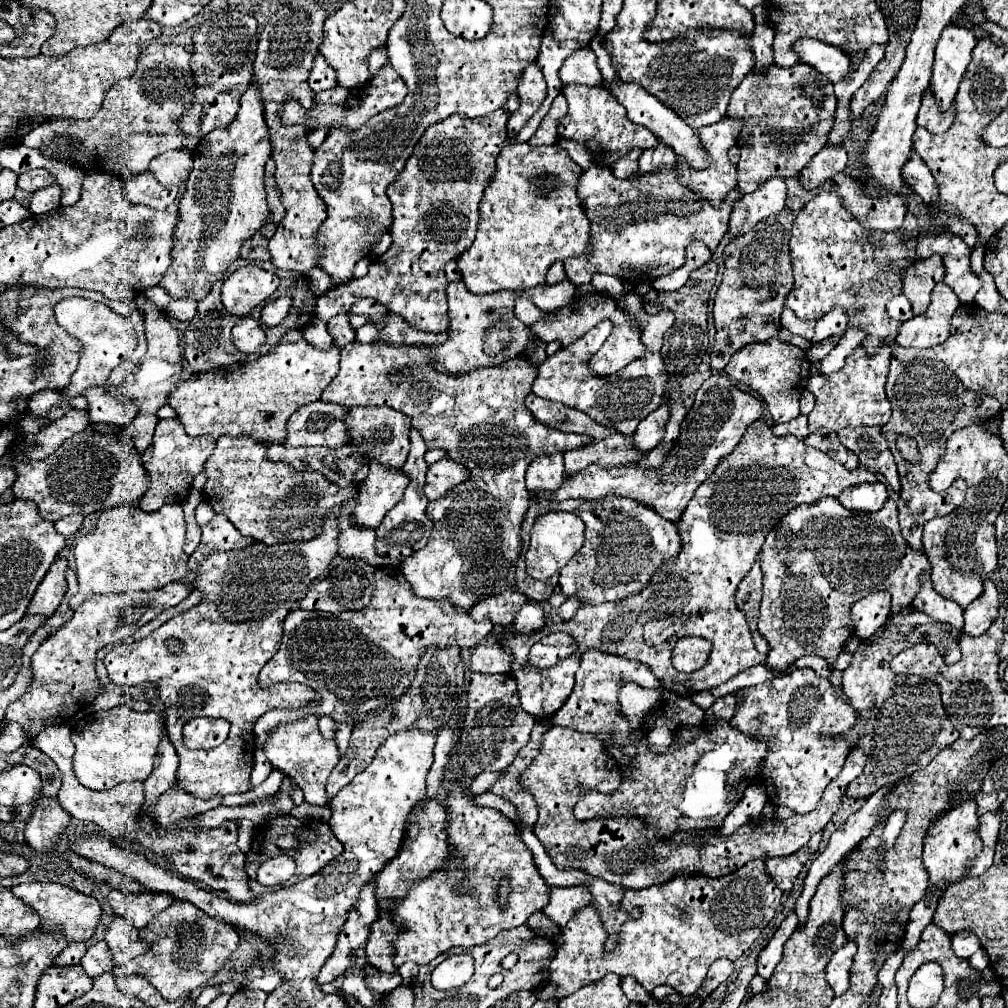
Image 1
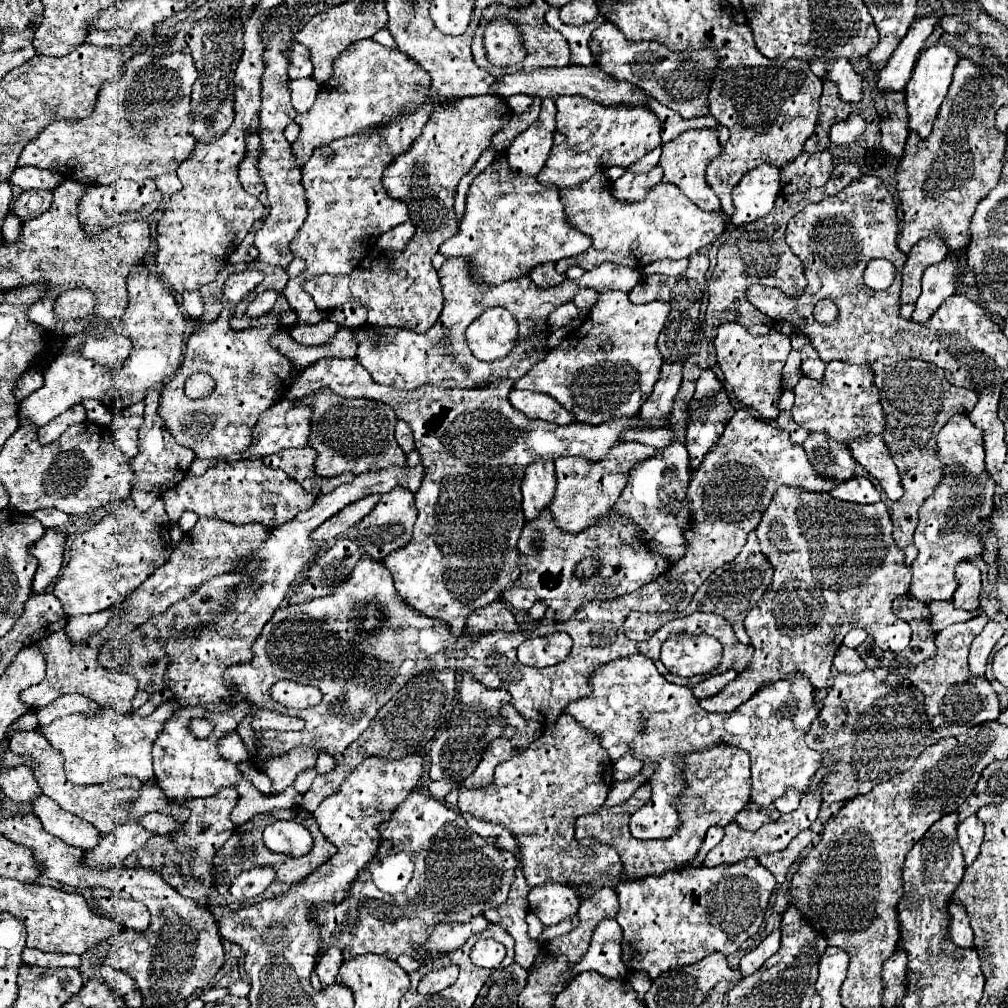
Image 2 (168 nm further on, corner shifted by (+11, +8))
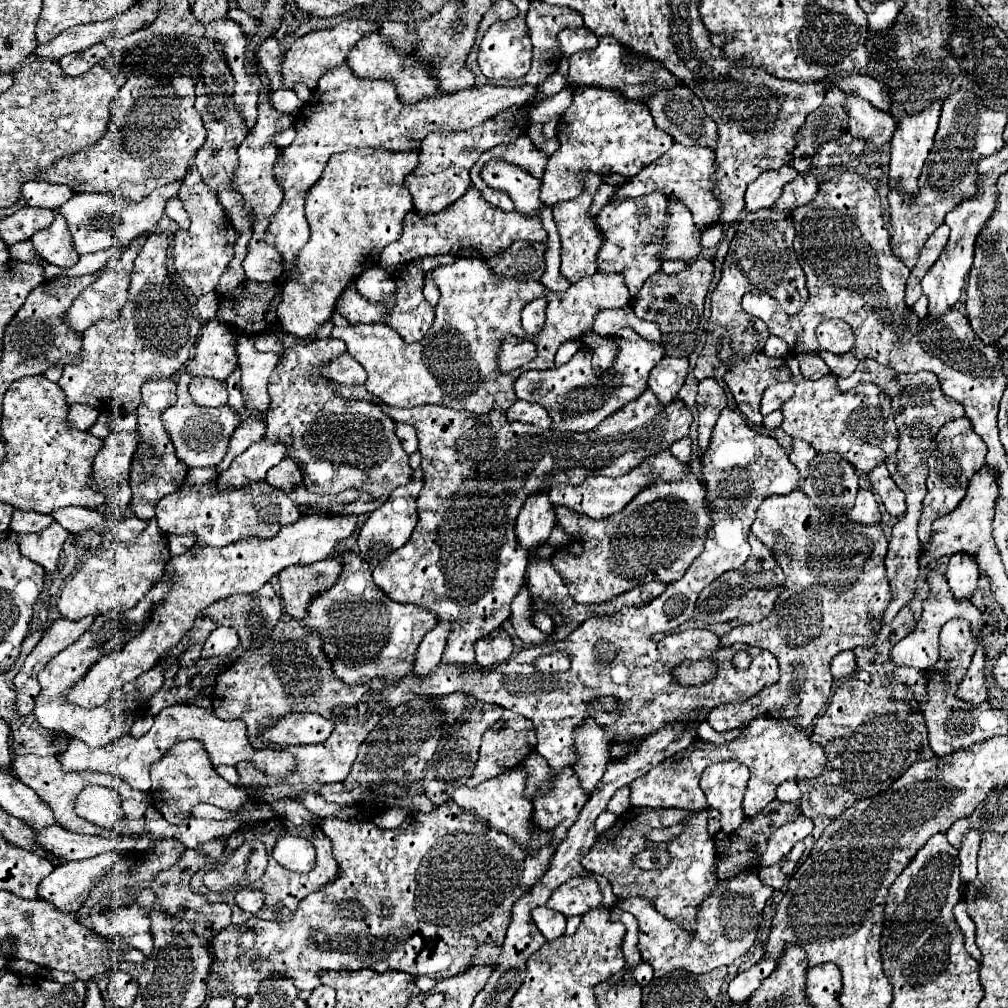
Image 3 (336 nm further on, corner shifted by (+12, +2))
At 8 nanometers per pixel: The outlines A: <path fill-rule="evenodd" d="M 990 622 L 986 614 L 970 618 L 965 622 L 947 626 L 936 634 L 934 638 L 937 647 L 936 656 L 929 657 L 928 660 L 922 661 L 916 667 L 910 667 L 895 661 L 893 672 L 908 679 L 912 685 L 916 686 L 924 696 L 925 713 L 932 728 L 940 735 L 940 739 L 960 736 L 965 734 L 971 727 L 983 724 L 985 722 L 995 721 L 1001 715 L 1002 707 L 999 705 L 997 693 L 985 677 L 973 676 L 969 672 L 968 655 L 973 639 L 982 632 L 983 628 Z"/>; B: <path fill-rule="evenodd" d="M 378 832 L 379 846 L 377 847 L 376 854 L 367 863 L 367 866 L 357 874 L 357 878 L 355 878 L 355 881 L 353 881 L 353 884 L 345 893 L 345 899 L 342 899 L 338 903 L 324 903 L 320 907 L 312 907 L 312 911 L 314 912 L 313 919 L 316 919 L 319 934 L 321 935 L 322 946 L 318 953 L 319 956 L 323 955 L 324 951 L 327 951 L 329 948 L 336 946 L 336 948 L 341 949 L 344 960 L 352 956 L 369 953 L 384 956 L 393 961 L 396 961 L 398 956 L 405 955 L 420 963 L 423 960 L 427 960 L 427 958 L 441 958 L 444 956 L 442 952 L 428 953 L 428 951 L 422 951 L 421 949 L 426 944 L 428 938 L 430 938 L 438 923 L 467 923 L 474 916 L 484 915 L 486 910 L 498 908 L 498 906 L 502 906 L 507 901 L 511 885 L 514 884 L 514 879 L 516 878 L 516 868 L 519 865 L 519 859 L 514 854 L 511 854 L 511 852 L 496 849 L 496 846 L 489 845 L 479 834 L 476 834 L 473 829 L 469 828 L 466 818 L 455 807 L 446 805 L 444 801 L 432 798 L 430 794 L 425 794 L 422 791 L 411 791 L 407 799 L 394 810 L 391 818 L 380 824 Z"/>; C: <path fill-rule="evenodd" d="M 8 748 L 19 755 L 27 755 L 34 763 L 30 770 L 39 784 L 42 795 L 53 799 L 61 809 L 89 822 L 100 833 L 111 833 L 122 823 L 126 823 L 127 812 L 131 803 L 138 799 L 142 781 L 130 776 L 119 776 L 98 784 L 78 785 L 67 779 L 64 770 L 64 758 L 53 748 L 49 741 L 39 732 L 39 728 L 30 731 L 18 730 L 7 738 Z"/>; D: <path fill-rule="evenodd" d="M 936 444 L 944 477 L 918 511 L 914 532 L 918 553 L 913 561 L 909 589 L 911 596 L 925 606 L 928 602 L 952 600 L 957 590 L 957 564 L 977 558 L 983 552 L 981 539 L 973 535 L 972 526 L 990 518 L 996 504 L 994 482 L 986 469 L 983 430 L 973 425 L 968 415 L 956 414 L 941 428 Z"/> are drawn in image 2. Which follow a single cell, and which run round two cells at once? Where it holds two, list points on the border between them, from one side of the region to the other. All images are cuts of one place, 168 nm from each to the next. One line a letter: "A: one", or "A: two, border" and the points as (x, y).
A: one
B: one
C: one
D: one

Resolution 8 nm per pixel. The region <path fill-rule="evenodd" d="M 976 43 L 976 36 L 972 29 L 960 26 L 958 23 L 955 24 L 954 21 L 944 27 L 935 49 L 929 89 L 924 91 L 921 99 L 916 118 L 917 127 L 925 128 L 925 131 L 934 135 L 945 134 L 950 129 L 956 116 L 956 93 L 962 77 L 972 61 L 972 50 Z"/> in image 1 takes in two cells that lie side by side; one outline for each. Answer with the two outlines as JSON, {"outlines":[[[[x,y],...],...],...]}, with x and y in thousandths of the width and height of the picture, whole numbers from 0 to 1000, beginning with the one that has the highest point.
{"outlines":[[[[950,23],[940,24],[931,40],[922,88],[937,111],[947,100],[954,76],[964,61],[969,40],[964,29]]],[[[920,88],[914,98],[909,117],[910,126],[918,127],[918,130],[927,134],[938,133],[946,121],[948,106],[948,100],[945,100],[941,107],[935,111],[926,96],[925,88]]]]}

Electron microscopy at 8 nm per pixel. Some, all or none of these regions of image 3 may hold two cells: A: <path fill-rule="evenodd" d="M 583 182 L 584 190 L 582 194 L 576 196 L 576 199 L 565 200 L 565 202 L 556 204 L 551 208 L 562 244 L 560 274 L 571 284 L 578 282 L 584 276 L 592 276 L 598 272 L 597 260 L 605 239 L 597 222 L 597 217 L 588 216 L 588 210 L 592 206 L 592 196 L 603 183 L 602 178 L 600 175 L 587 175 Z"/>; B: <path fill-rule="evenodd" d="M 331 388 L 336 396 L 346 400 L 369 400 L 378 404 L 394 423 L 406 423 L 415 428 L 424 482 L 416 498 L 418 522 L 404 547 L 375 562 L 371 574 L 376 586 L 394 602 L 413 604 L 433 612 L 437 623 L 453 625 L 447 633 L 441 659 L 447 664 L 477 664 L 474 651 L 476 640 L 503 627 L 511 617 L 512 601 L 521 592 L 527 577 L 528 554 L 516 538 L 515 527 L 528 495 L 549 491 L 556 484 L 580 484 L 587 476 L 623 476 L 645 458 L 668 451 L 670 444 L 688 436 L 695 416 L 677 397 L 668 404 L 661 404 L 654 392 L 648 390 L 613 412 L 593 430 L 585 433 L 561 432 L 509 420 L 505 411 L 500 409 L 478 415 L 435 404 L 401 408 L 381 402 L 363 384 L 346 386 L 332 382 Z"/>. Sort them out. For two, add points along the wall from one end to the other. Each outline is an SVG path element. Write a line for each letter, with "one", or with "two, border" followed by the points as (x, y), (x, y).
A: one
B: one

